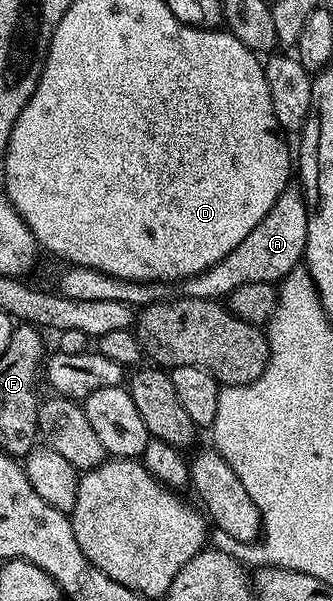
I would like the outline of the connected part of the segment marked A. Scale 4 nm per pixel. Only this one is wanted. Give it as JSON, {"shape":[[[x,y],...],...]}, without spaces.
{"shape":[[[294,185],[286,187],[284,193],[280,193],[276,205],[272,205],[272,209],[264,215],[260,225],[256,225],[256,229],[252,229],[252,233],[248,233],[248,237],[244,237],[244,241],[240,241],[232,253],[228,253],[228,257],[198,275],[181,280],[181,294],[188,299],[222,301],[240,285],[281,284],[286,275],[299,270],[303,262],[308,241],[308,217],[309,209],[303,192]]]}

